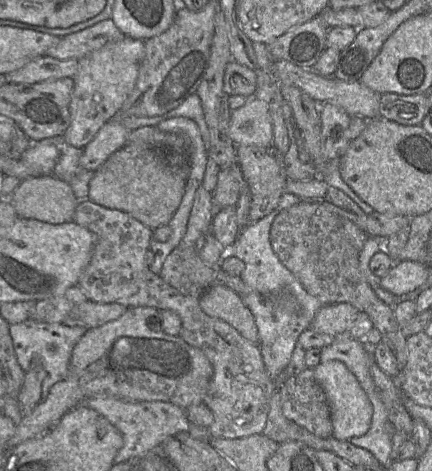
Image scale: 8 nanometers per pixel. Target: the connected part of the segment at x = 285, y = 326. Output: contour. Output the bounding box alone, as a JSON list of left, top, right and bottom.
[223,192,324,379]

